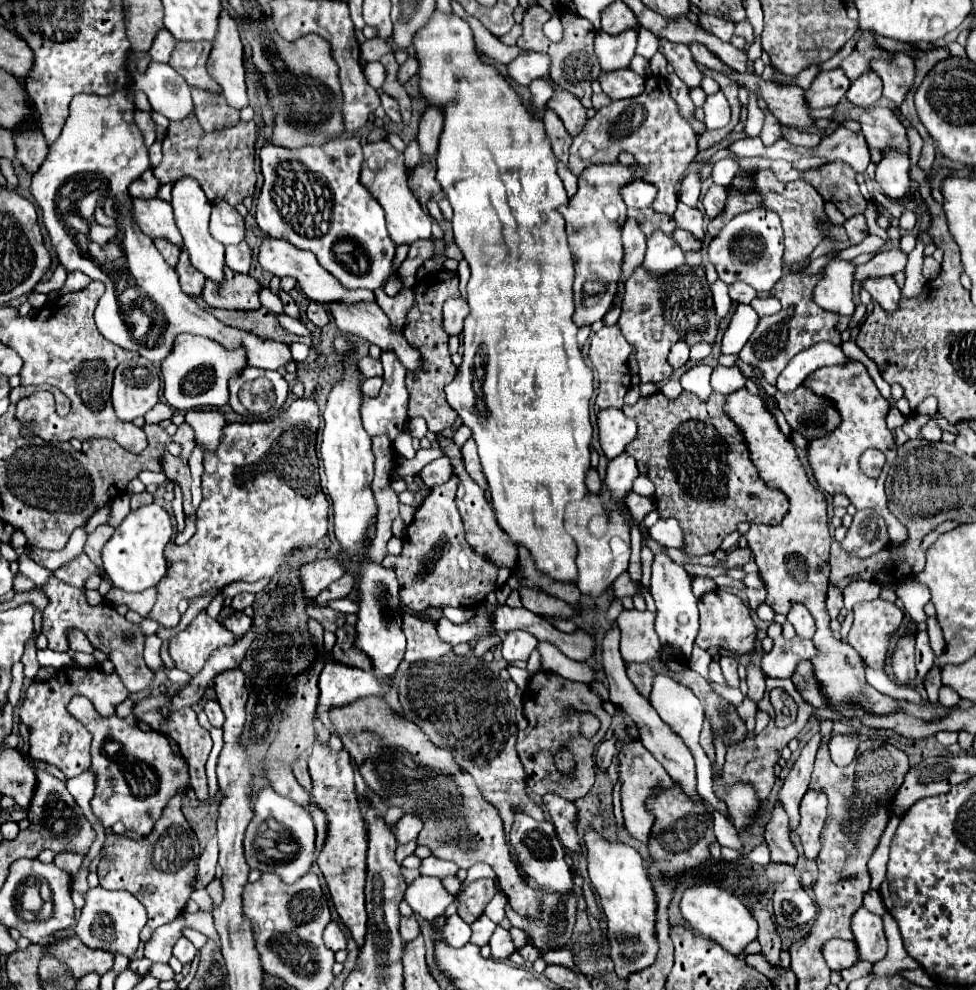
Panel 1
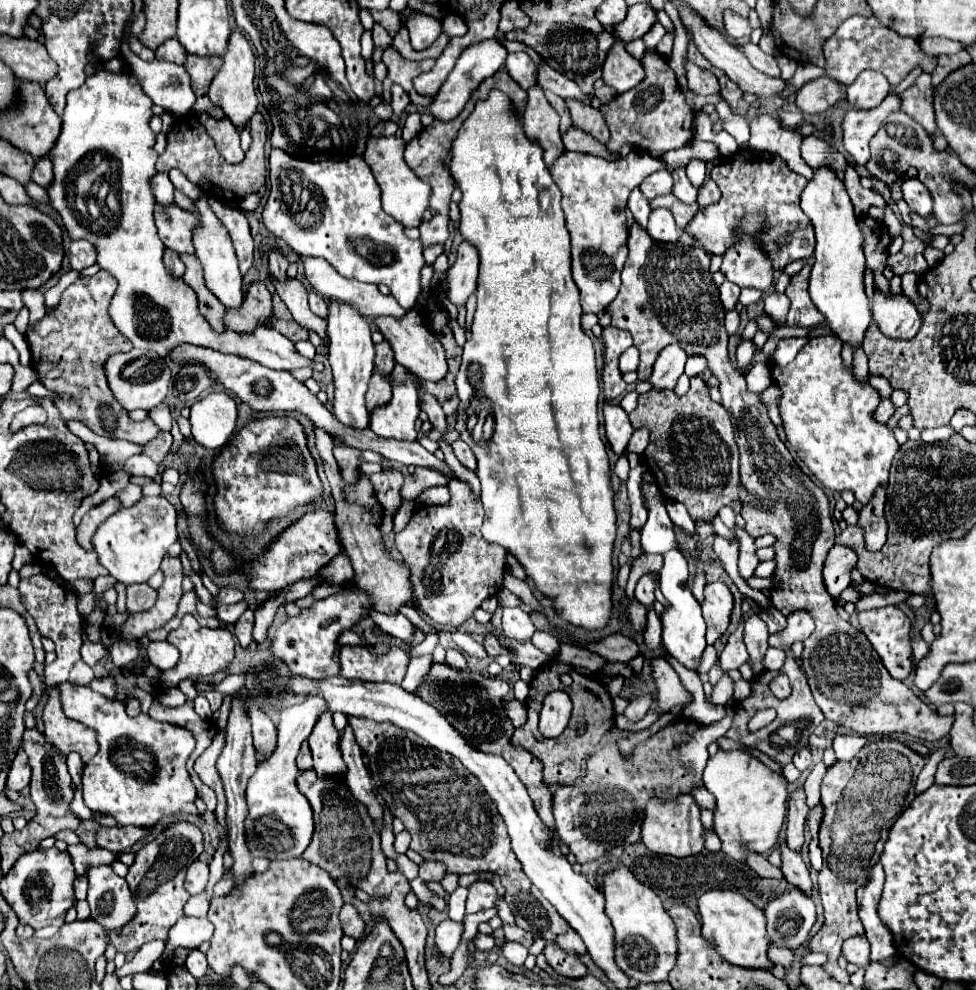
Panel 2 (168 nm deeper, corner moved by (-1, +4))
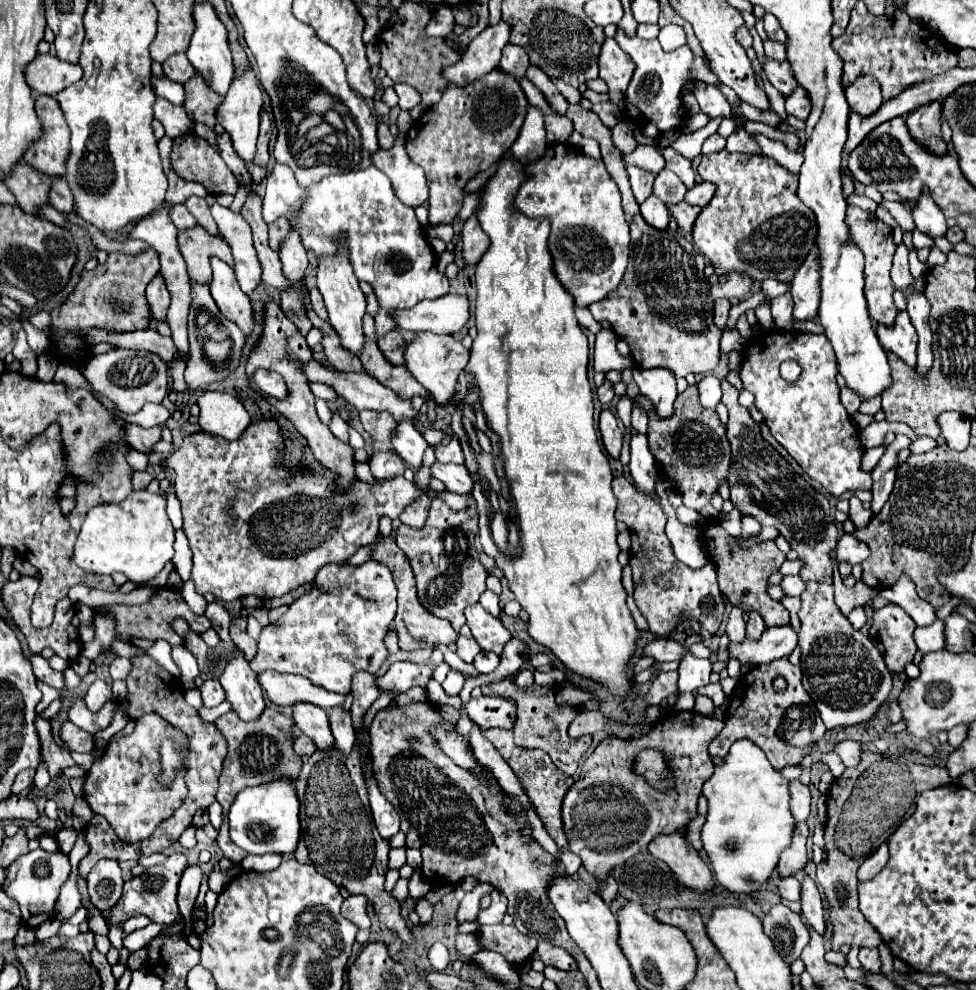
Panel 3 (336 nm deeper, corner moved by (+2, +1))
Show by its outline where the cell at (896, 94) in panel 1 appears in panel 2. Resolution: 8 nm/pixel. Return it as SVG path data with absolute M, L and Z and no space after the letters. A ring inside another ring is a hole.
M923 73L913 87L903 91L903 105L901 111L905 111L909 117L913 117L917 123L923 125L923 129L929 135L935 135L935 111L933 111L933 85L931 75Z

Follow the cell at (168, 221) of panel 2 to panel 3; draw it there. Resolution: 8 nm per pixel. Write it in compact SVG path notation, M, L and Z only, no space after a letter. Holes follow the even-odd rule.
M202 226L190 228L188 232L178 232L178 248L186 260L188 274L196 282L208 284L212 280L210 256L218 256L232 266L230 246L222 240L222 236L212 236Z

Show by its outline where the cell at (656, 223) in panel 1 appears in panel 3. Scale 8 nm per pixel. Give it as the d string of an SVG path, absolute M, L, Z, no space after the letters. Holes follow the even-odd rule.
M678 202L678 204L668 206L668 210L670 210L670 216L676 218L678 228L680 228L684 234L690 234L690 232L692 232L692 226L694 226L694 220L696 220L698 214L700 214L700 208L698 208L698 206L690 206L690 204L686 204L686 202Z

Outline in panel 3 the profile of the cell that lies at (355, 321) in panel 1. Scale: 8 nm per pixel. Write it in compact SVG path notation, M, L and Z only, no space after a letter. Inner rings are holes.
M420 332L416 334L416 338L404 344L404 360L408 372L412 372L412 376L432 394L432 398L440 408L446 408L450 404L456 392L458 374L468 364L468 354L470 352L454 336L436 336L432 332Z

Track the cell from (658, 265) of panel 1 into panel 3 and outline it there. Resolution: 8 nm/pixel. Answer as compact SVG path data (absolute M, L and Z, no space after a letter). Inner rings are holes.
M650 196L646 202L640 204L640 212L644 216L644 220L656 228L656 230L666 230L668 228L668 222L670 222L670 214L666 210L666 204L656 198L656 196Z

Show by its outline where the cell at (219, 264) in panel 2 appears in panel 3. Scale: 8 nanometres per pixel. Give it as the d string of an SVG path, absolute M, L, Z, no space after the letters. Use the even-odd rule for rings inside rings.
M212 256L210 264L212 264L212 282L210 282L212 298L216 300L220 312L228 320L236 322L244 334L248 334L252 330L252 306L248 296L240 290L234 270L216 256Z

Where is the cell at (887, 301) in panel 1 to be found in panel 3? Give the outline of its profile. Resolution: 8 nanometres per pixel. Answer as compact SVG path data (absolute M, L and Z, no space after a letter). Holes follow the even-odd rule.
M898 312L896 320L892 326L886 324L876 324L876 334L880 344L898 354L906 364L910 364L912 368L916 368L916 330L912 326L912 322L908 320L906 312Z

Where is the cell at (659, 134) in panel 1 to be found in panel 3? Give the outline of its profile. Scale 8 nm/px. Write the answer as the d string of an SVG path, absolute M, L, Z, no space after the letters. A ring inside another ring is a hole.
M622 30L616 32L616 42L620 48L634 60L636 72L630 80L630 86L626 90L626 102L632 102L644 124L654 122L658 132L668 132L668 130L678 130L684 126L688 120L688 112L682 102L682 86L686 80L690 80L690 66L692 66L692 52L688 46L680 46L674 52L664 52L660 48L658 40L640 40L624 36Z

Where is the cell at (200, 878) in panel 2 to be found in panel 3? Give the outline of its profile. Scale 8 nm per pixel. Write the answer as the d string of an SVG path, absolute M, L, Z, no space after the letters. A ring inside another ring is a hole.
M188 866L180 878L180 886L178 886L178 906L180 906L180 914L184 918L190 918L192 906L196 902L198 896L198 888L202 882L202 870L198 866Z

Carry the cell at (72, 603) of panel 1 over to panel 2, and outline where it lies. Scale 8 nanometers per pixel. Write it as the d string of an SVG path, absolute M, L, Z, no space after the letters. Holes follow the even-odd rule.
M33 575L29 579L21 579L19 583L19 593L23 597L23 605L27 613L35 619L37 629L41 637L47 637L55 643L55 653L57 659L51 665L45 665L45 683L49 687L55 687L59 681L69 679L69 671L79 661L79 649L81 649L81 629L83 629L83 619L77 611L77 595L65 587L55 585L53 579L47 575Z

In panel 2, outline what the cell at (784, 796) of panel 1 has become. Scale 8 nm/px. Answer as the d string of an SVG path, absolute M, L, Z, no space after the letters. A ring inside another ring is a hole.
M795 789L789 801L789 815L787 815L787 847L791 851L801 851L805 841L805 821L809 815L809 807L805 803L803 789Z

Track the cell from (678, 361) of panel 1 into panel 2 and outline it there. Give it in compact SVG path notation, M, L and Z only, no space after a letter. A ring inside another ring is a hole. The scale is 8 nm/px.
M679 345L665 347L653 365L653 373L649 375L649 383L653 385L653 389L673 391L677 379L683 375L685 361L687 355L683 353L683 349L679 349Z

